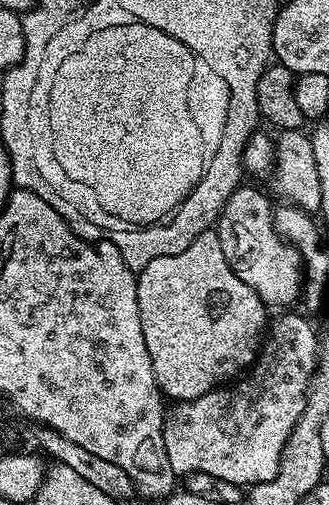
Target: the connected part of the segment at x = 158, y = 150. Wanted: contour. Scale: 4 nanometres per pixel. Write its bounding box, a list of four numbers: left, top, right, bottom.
[53,27,202,220]

